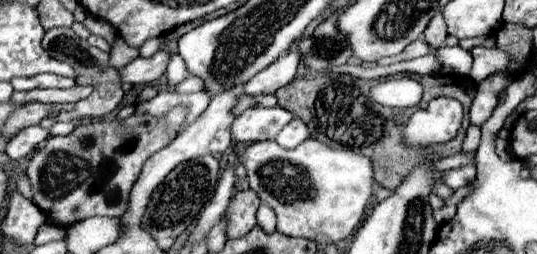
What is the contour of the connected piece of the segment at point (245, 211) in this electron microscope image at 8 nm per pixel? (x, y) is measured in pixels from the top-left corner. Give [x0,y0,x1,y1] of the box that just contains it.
[226,190,260,238]

